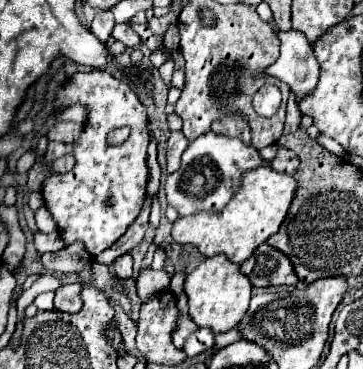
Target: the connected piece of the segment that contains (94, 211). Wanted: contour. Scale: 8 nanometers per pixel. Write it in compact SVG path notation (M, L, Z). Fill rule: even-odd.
M106 71L74 73L64 85L56 89L56 109L76 103L86 107L86 121L80 137L74 143L50 141L44 153L46 163L52 163L70 153L76 159L76 165L68 173L48 173L42 183L42 197L58 225L62 241L66 245L80 241L90 255L98 255L126 233L128 225L136 221L140 205L144 205L146 201L146 155L152 139L150 121L144 105L128 87L128 83L112 77ZM122 125L128 125L132 129L128 141L124 143L124 147L108 147L106 135L114 127Z

